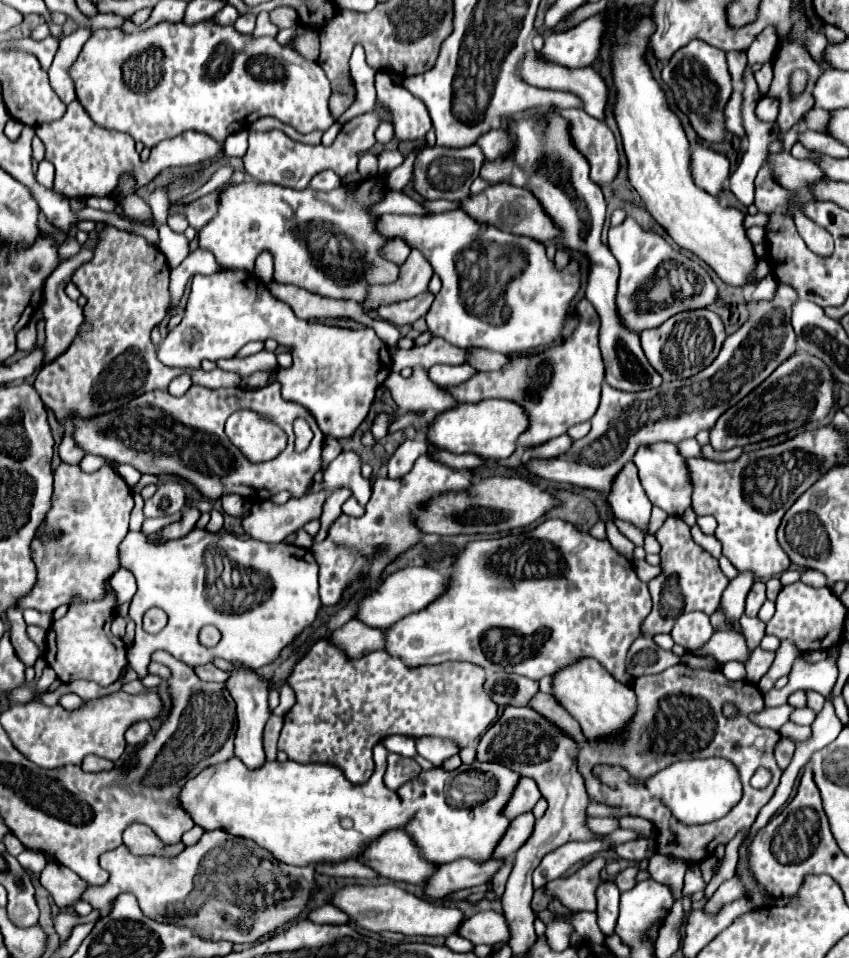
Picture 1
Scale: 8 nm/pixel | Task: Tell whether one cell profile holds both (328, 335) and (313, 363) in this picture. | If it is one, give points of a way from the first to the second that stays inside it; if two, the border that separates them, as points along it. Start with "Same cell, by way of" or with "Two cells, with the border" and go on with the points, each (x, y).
Same cell, by way of (309, 361)

